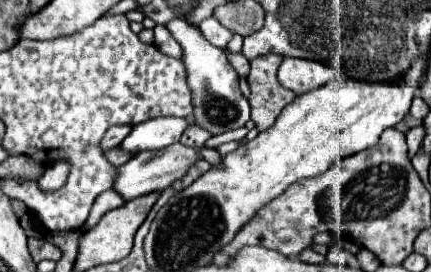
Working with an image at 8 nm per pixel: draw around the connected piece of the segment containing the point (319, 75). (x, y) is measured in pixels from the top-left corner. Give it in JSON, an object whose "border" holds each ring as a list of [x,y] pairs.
{"border":[[[285,57],[279,67],[279,83],[283,83],[283,87],[293,91],[295,95],[309,93],[337,79],[339,79],[339,73],[335,69],[317,61]]]}

